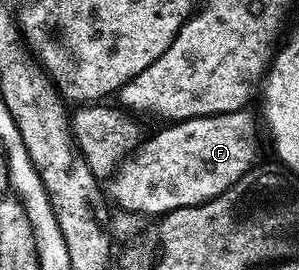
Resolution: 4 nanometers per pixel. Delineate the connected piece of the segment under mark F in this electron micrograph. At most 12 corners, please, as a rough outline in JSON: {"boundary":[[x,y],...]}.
{"boundary":[[247,108],[165,124],[106,185],[128,213],[222,195],[256,161]]}

